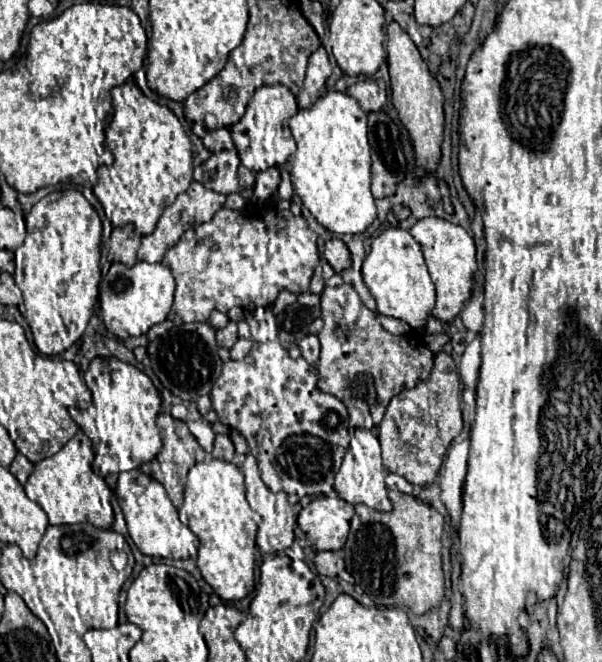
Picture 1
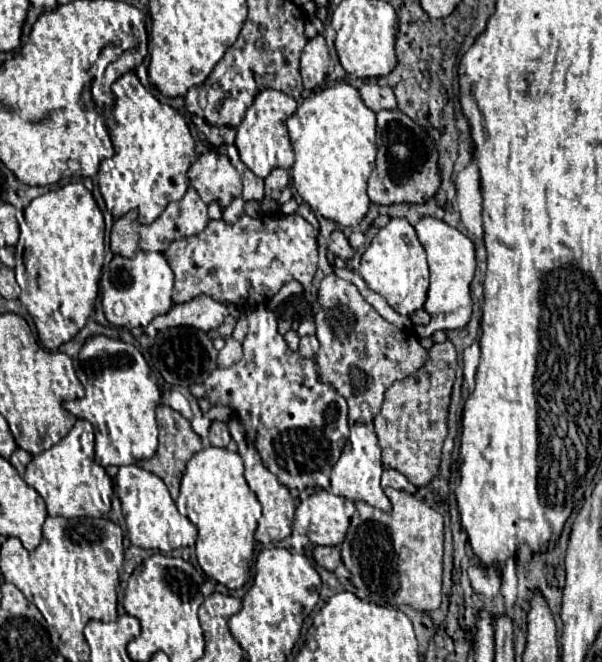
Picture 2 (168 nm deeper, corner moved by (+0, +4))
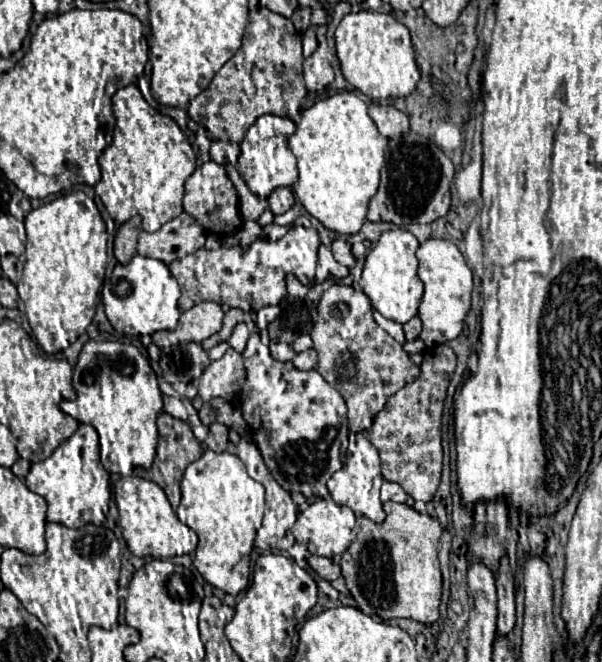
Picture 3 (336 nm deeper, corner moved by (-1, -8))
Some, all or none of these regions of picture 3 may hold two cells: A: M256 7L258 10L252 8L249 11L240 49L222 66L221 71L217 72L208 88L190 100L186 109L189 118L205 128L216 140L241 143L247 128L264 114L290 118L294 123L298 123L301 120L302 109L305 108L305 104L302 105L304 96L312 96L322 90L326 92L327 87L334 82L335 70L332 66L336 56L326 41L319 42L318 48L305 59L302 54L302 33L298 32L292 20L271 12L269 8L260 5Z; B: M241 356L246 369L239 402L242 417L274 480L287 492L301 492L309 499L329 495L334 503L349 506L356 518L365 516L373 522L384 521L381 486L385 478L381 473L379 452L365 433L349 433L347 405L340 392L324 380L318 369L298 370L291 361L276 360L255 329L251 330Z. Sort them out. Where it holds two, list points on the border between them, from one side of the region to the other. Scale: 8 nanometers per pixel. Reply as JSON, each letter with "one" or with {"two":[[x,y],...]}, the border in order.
{"A":{"two":[[305,59],[302,64],[302,78],[308,95]]},"B":{"two":[[349,433],[342,465],[326,483],[329,494]]}}

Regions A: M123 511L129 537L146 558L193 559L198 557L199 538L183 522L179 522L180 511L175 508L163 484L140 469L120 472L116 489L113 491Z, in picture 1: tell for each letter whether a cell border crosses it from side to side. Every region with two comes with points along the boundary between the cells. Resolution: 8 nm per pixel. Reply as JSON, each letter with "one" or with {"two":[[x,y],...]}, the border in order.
{"A":"one"}

